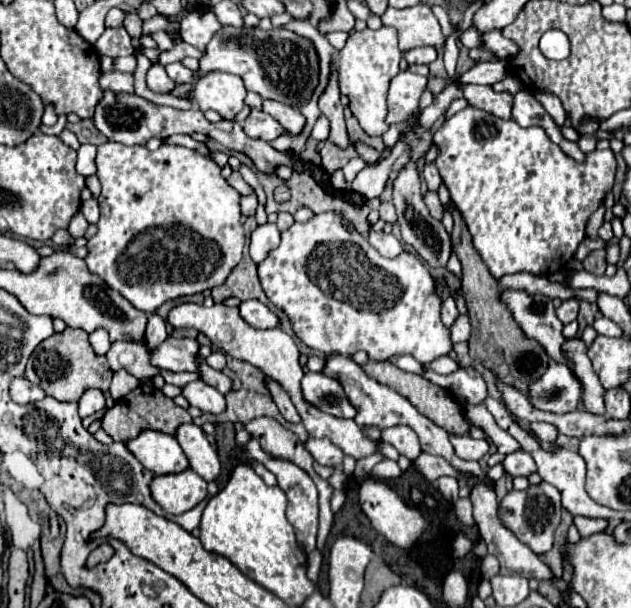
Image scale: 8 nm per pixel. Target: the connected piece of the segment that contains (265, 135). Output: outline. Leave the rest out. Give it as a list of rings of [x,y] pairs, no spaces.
[[[251,109],[249,117],[247,117],[247,123],[243,123],[243,131],[253,139],[271,141],[277,135],[281,135],[285,129],[271,115],[267,115],[259,109]]]

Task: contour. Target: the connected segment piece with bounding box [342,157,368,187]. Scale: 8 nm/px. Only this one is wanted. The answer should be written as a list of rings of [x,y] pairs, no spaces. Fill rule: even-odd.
[[[360,157],[353,158],[347,163],[342,171],[348,187],[350,187],[357,174],[367,166],[367,163],[365,163],[365,161],[363,161]]]

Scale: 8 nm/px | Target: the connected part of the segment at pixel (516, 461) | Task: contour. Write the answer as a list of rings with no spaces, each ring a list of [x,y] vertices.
[[[515,451],[515,453],[509,453],[503,463],[505,467],[505,473],[509,473],[511,477],[517,477],[517,475],[523,475],[527,477],[531,471],[535,471],[535,461],[533,457],[527,453],[527,451]]]

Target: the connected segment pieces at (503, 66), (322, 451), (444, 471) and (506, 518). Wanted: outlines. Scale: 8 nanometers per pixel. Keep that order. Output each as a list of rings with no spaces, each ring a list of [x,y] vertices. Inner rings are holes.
[[[483,61],[471,67],[461,75],[463,83],[477,83],[477,85],[493,85],[507,77],[507,63],[505,61]]]
[[[309,437],[305,441],[305,449],[313,455],[313,459],[321,465],[329,465],[329,467],[339,467],[343,461],[343,451],[339,447],[335,447],[327,437],[323,439],[313,439]]]
[[[419,453],[419,457],[413,461],[413,467],[417,471],[421,471],[423,477],[431,483],[441,475],[451,475],[451,477],[459,479],[459,473],[443,457],[435,457],[435,455],[429,455],[429,453]]]
[[[541,481],[539,485],[529,485],[525,491],[509,491],[499,505],[501,521],[515,533],[519,541],[529,545],[533,553],[545,553],[551,549],[553,533],[561,521],[561,513],[561,495],[553,485],[545,481]]]

